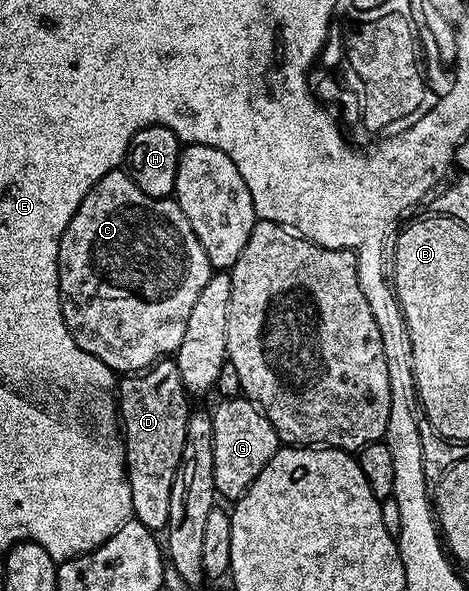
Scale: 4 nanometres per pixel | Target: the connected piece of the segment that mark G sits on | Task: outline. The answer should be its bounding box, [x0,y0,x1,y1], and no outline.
[214,398,282,502]

